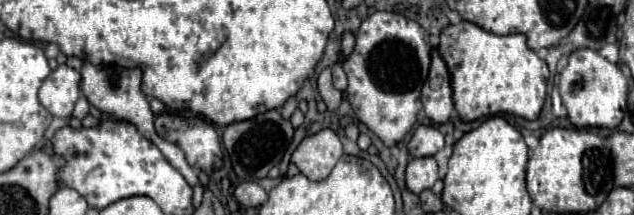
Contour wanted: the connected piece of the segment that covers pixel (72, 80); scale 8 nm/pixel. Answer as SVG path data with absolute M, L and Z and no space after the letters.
M58 65L40 87L40 103L54 117L70 117L80 97L80 73L68 65Z

